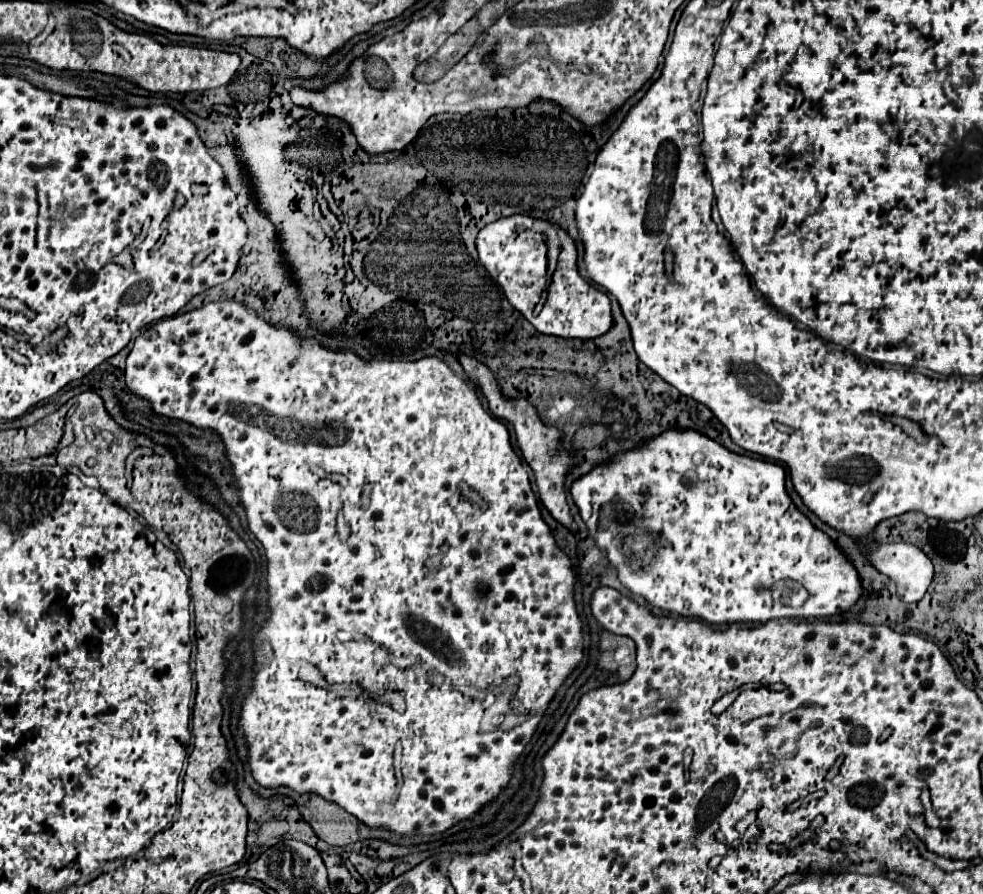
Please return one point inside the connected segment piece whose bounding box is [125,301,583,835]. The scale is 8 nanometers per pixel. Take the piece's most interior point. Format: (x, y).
(405, 454)

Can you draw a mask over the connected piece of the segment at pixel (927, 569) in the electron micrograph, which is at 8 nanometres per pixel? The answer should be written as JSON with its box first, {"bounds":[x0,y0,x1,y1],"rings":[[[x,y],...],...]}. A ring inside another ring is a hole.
{"bounds":[866,541,933,603],"rings":[[[871,541],[866,547],[868,561],[871,561],[881,573],[889,575],[897,583],[897,595],[903,601],[915,603],[915,601],[923,599],[923,595],[927,593],[927,587],[933,581],[933,563],[931,563],[931,559],[921,549],[904,542],[880,544],[876,541]]]}

